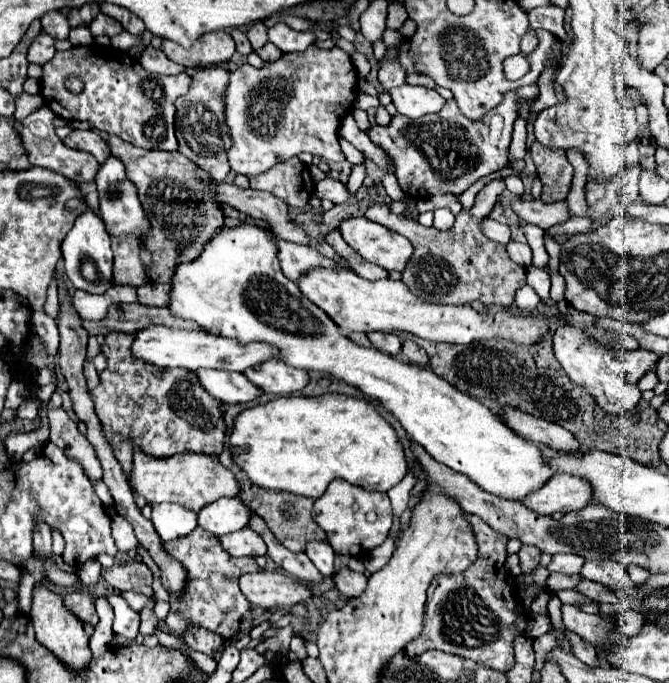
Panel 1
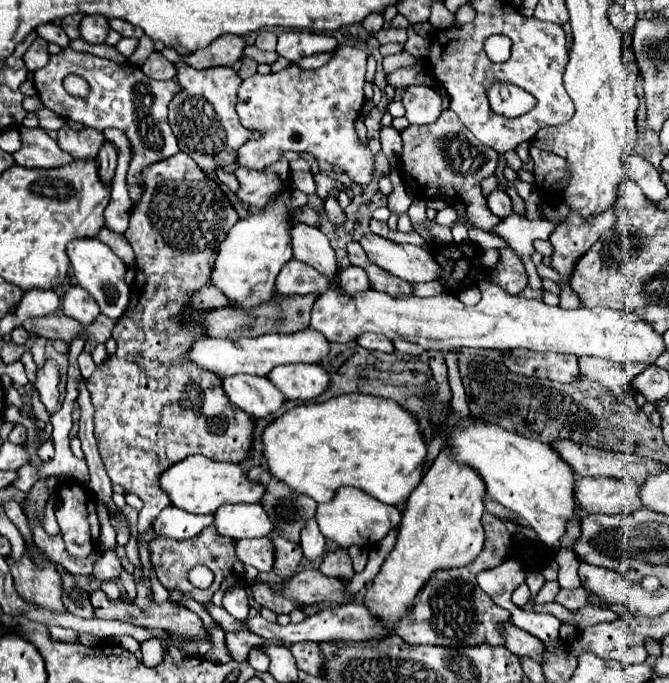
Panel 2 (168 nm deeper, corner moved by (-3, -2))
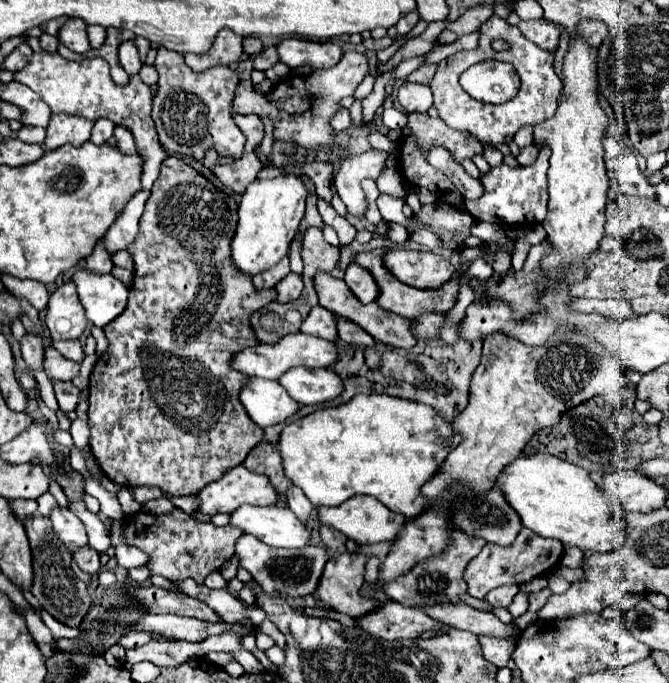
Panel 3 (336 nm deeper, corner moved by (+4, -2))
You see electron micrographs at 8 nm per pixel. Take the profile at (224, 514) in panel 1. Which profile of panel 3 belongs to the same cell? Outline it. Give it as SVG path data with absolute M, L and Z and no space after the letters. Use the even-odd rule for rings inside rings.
M269 505L269 507L239 507L231 513L229 525L243 533L255 535L259 541L271 547L303 547L309 541L309 531L299 523L293 511Z

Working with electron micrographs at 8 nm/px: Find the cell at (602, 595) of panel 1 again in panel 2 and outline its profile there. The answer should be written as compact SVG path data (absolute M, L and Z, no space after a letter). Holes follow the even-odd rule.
M578 587L578 589L560 589L558 595L556 595L556 603L560 603L562 607L566 607L568 611L578 611L582 609L584 605L588 605L588 591L584 587Z

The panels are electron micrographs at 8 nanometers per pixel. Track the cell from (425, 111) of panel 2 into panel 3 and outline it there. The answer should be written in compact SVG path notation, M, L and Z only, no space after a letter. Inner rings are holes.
M405 81L397 91L397 99L407 113L427 113L427 109L433 105L431 89L421 83Z

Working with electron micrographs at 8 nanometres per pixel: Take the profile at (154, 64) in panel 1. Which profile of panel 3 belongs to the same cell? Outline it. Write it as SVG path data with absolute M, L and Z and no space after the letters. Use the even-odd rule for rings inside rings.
M145 63L145 65L141 67L141 71L139 71L139 77L141 77L149 87L153 87L153 89L157 87L159 75L157 75L157 69L155 69L153 65L147 65L147 63Z

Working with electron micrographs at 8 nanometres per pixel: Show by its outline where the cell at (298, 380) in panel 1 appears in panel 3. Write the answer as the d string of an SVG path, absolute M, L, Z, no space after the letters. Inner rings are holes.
M293 367L277 381L299 405L319 405L323 401L337 397L343 391L339 375L327 367L319 369Z

